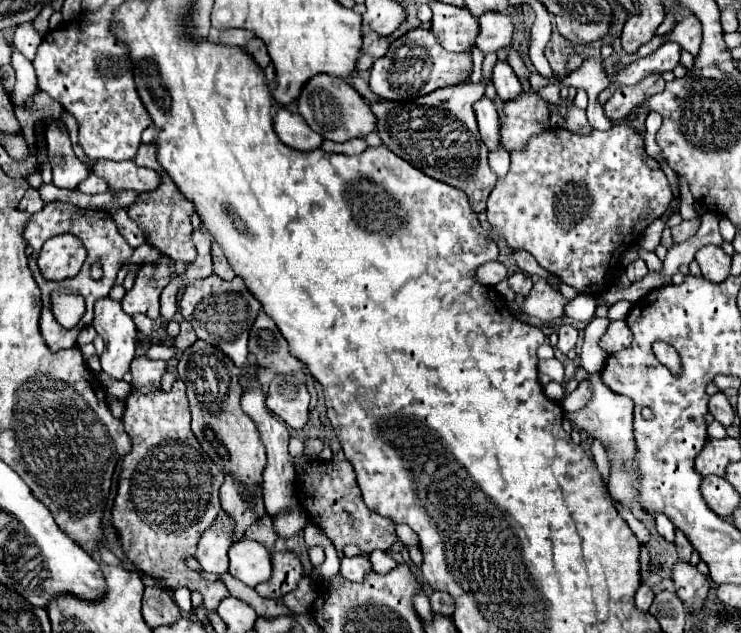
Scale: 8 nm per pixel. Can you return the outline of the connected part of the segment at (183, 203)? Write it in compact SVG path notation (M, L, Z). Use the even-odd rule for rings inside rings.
M141 144L139 150L137 150L137 156L133 158L133 162L137 166L145 166L145 168L155 170L161 176L161 184L153 192L139 194L137 202L127 210L129 216L143 226L147 242L151 242L153 246L157 246L165 256L169 256L171 260L191 262L197 256L195 244L191 240L191 216L195 212L193 204L173 186L169 174L157 162L157 158L155 158L155 144Z

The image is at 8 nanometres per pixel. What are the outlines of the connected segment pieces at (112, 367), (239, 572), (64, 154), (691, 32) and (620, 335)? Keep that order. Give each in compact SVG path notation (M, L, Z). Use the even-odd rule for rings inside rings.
M103 298L95 302L93 328L105 340L105 352L101 354L101 368L109 378L121 380L135 358L137 328L135 322L121 310L121 304Z
M249 538L235 542L229 550L229 574L251 588L267 582L271 578L271 556L267 548Z
M49 122L45 126L45 140L53 168L53 184L59 188L77 188L89 176L89 168L75 156L65 124Z
M689 14L671 32L663 34L661 40L663 42L677 42L683 50L697 56L699 44L701 44L701 22L693 14Z
M615 320L615 322L609 324L607 332L599 340L599 346L605 352L613 354L613 352L619 352L619 350L631 346L631 342L633 342L633 338L631 338L631 330L629 330L627 322L625 320Z

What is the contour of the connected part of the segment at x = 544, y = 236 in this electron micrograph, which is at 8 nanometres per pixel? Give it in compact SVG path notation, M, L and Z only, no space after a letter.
M619 122L605 132L593 128L583 136L565 128L549 128L531 138L523 150L511 152L507 176L499 178L489 194L487 220L505 246L527 250L539 266L579 292L601 294L607 290L607 282L617 268L619 256L643 236L643 230L657 220L673 200L665 174L661 170L651 170L641 160L643 152L643 138L629 122Z

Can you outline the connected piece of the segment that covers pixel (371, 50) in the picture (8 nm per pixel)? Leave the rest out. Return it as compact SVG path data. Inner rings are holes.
M363 28L363 46L361 46L361 54L369 54L371 58L379 58L387 52L389 42L387 38L379 36L377 32L371 32L369 28Z

